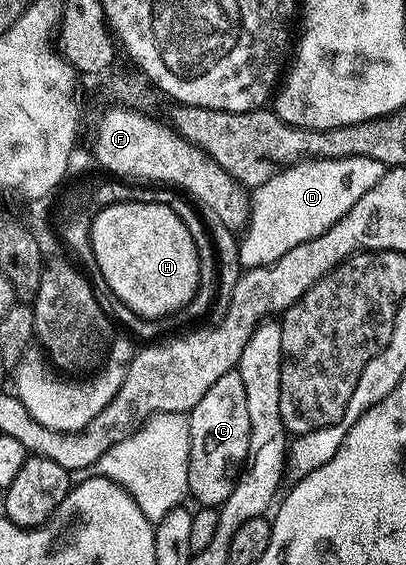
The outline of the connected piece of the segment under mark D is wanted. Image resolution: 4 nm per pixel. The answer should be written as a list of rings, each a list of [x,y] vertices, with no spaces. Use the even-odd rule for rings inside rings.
[[[355,159],[352,161],[302,161],[298,165],[289,165],[286,169],[279,169],[278,174],[272,179],[268,179],[264,184],[257,186],[253,190],[250,198],[250,219],[246,223],[246,228],[241,234],[242,242],[238,245],[238,261],[242,267],[253,267],[255,265],[271,265],[276,259],[280,259],[280,255],[284,255],[288,251],[292,251],[292,247],[300,247],[300,243],[308,243],[312,239],[316,239],[324,231],[328,231],[328,227],[336,224],[362,196],[370,190],[382,177],[384,167],[379,161],[368,161],[365,159]]]

